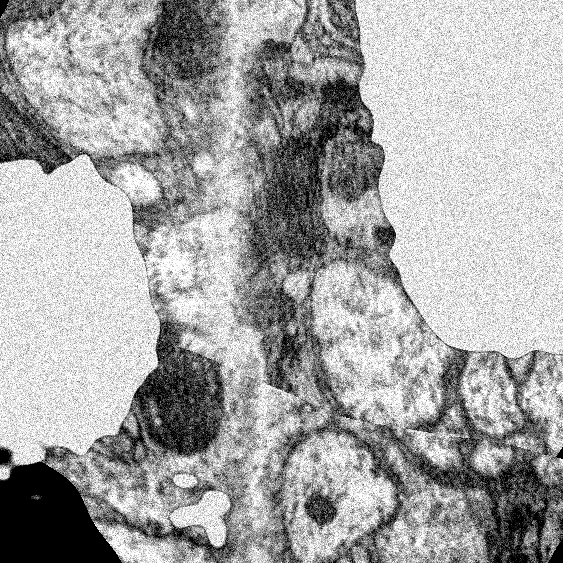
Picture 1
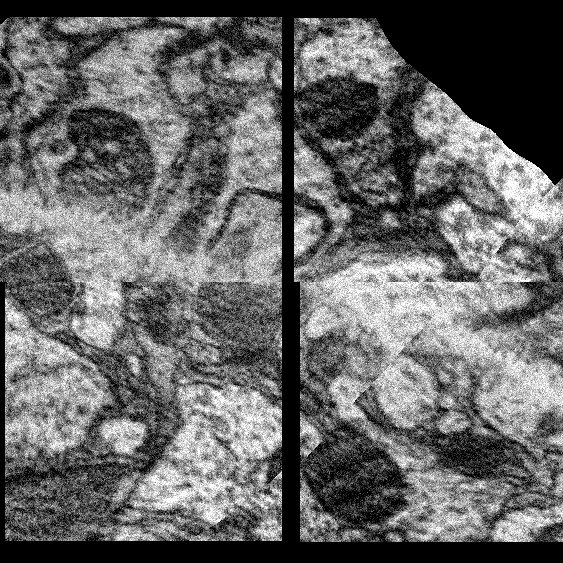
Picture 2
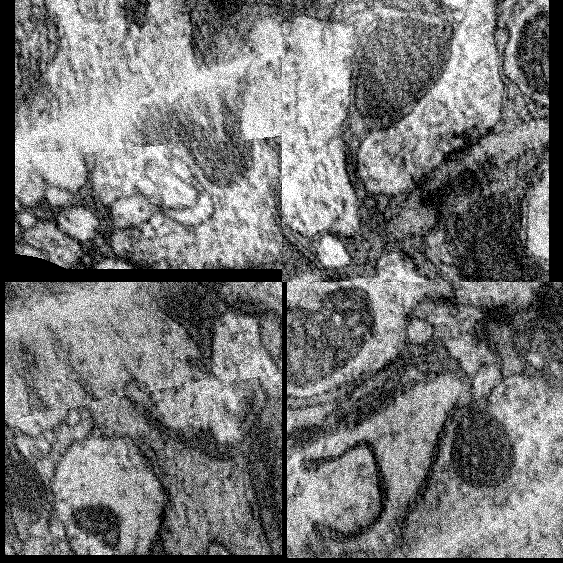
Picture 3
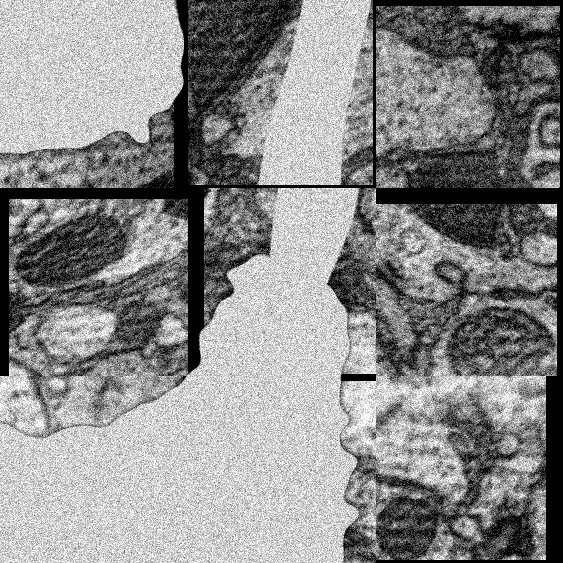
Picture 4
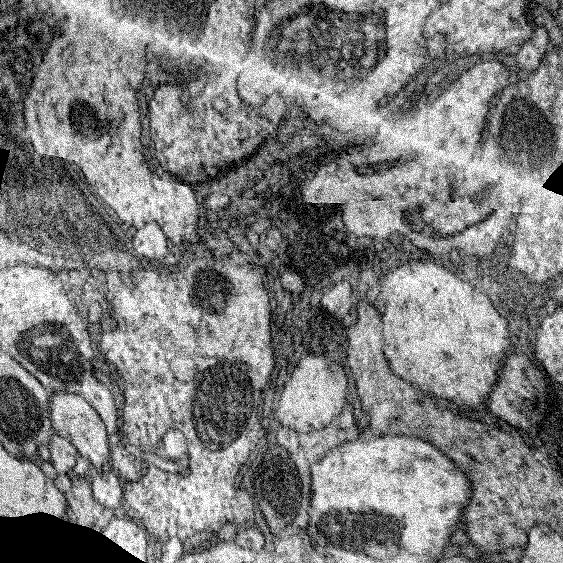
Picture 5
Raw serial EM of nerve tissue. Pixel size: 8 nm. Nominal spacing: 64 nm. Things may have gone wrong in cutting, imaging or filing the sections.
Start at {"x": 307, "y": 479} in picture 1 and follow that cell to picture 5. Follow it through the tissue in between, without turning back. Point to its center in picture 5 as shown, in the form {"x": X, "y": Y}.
{"x": 386, "y": 490}

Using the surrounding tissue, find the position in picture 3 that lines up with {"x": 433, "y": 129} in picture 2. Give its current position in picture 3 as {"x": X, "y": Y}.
{"x": 531, "y": 533}

